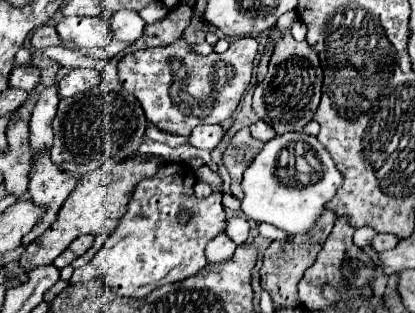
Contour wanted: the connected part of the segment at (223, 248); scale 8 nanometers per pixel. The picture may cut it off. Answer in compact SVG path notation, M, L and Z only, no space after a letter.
M220 233L206 245L206 259L212 263L226 261L228 257L232 257L234 249L236 249L236 243L228 237L228 233Z

